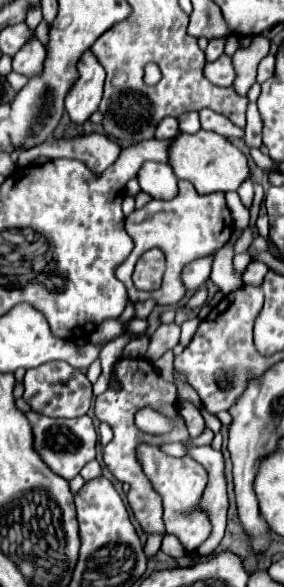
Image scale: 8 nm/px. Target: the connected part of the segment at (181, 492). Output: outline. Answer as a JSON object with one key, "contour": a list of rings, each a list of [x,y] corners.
{"contour":[[[140,444],[136,448],[136,458],[140,458],[138,462],[140,462],[144,474],[152,482],[154,490],[162,496],[166,534],[174,534],[186,546],[188,552],[194,552],[210,536],[208,516],[200,510],[194,510],[194,506],[202,498],[202,492],[208,484],[208,474],[204,470],[204,466],[198,464],[190,456],[172,458],[172,456],[164,454],[158,446],[150,446],[150,444]]]}

